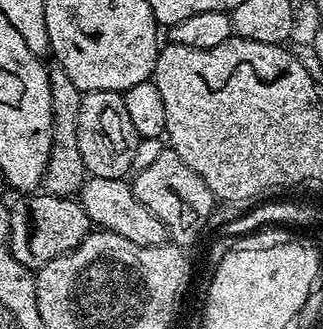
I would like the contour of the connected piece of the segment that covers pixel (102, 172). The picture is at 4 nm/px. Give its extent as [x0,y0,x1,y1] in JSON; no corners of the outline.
[78,89,139,179]

